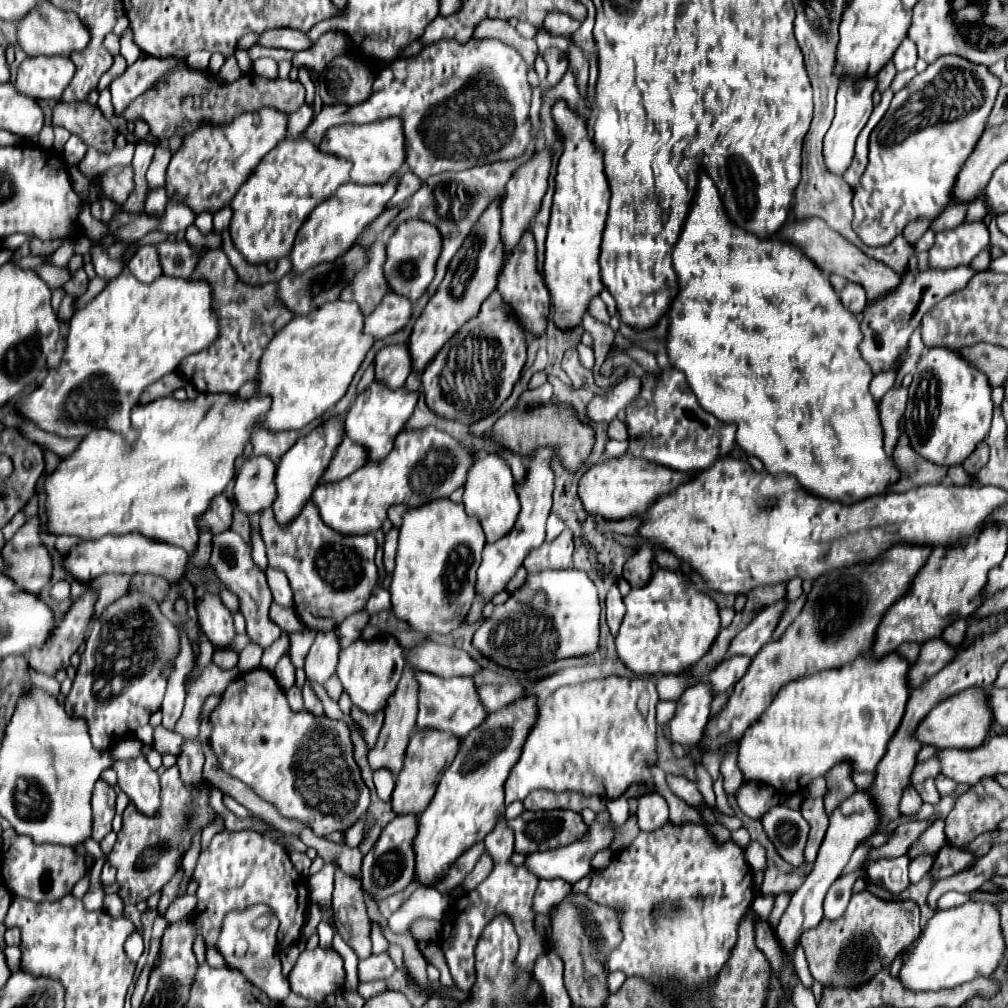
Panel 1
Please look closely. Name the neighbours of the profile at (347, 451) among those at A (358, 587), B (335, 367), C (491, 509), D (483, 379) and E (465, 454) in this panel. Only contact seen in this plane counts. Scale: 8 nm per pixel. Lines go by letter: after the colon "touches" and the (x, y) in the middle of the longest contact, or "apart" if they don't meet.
A: apart
B: apart
C: apart
D: apart
E: touches (346, 476)

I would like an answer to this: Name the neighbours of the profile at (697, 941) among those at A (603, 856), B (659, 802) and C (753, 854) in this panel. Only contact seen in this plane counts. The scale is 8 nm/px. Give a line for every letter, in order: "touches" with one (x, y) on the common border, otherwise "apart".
A: touches (606, 866)
B: touches (654, 829)
C: touches (747, 861)

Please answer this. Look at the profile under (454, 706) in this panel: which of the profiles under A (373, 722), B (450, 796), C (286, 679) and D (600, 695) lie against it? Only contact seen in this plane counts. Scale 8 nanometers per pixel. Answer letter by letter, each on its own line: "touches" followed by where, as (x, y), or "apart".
A: apart
B: touches (474, 728)
C: apart
D: apart

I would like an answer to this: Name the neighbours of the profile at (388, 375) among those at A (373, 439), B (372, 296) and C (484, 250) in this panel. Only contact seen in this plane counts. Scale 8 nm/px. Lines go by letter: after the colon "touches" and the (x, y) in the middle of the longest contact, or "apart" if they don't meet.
A: touches (388, 385)
B: apart
C: touches (410, 355)

